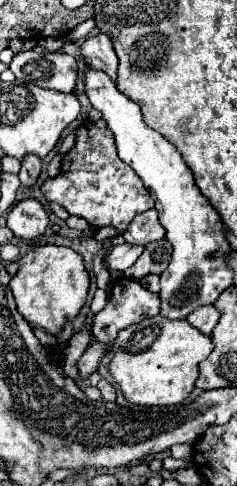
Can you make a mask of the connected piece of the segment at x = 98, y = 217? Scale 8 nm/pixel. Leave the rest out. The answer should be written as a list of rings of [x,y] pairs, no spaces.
[[[104,119],[84,121],[76,129],[76,143],[62,159],[60,175],[46,179],[40,185],[40,191],[48,201],[62,205],[70,215],[86,219],[90,227],[116,227],[118,235],[126,231],[136,213],[154,207],[150,193],[142,187],[142,179],[132,171],[132,167],[118,159],[114,135],[108,131]]]

